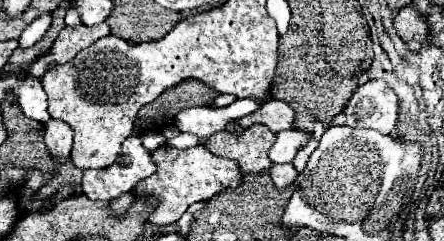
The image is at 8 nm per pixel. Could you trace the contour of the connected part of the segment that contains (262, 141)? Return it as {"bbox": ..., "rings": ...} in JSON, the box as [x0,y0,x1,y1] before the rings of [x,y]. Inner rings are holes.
{"bbox":[206,127,274,173],"rings":[[[248,127],[242,135],[220,131],[210,137],[206,149],[214,155],[222,155],[238,161],[242,173],[260,173],[272,167],[268,151],[274,143],[274,133],[268,127]]]}

